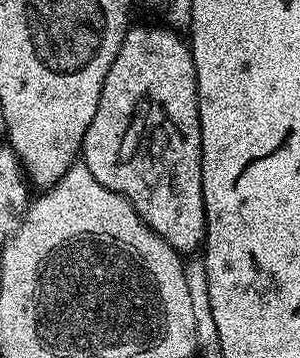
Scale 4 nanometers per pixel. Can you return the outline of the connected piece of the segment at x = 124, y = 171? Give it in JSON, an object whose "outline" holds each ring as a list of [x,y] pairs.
{"outline":[[[138,25],[127,28],[126,37],[122,40],[120,51],[108,67],[108,79],[104,79],[104,91],[100,95],[100,103],[96,107],[96,115],[92,115],[92,123],[82,140],[81,160],[96,175],[96,183],[104,183],[108,191],[116,191],[142,216],[142,221],[164,243],[168,243],[180,255],[187,255],[194,248],[201,246],[206,239],[206,212],[204,211],[204,199],[202,198],[202,128],[200,127],[200,111],[198,110],[198,80],[196,79],[196,67],[194,56],[190,53],[190,46],[185,40],[182,41],[177,32],[169,27],[158,25]]]}

